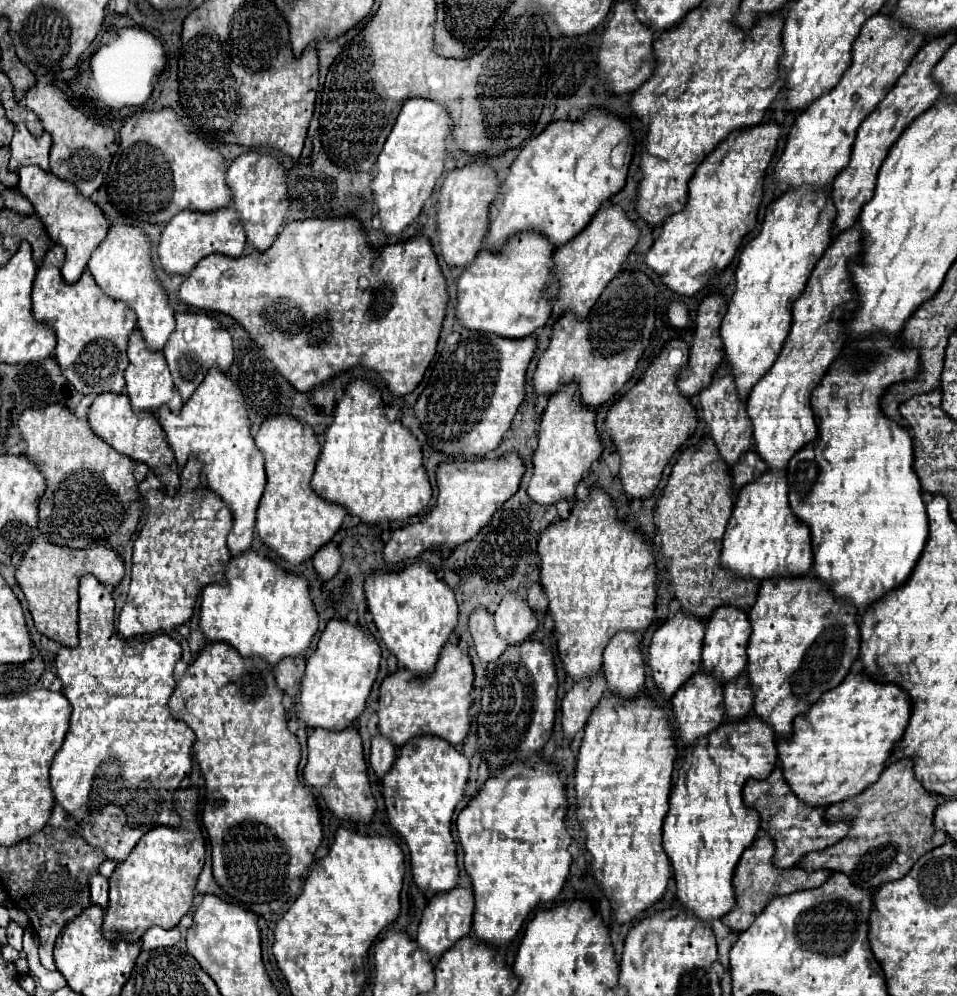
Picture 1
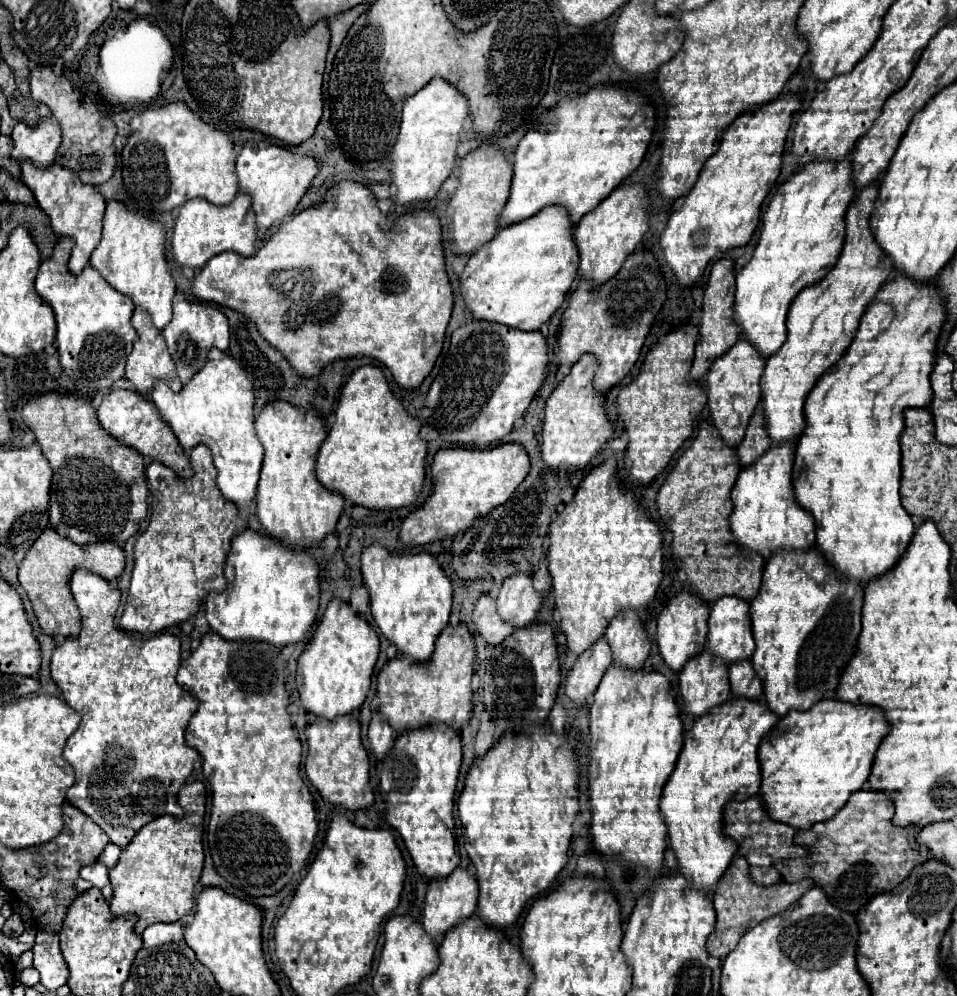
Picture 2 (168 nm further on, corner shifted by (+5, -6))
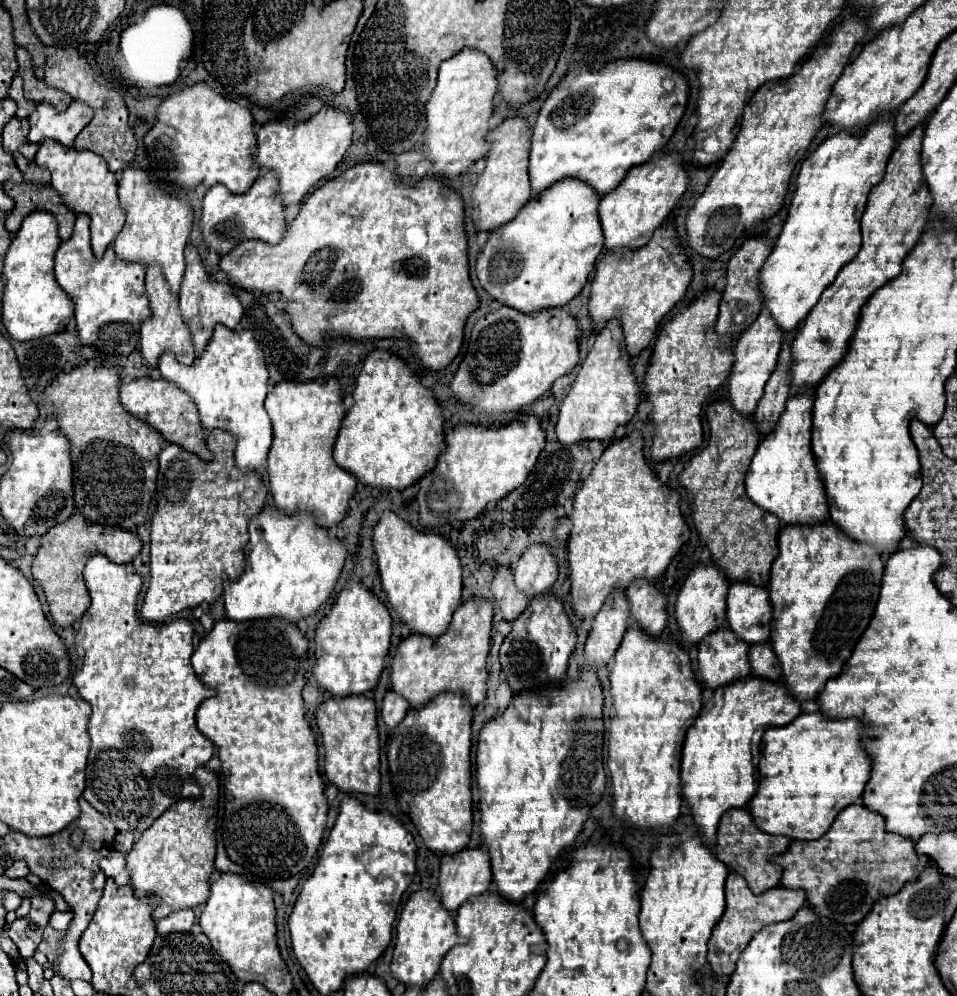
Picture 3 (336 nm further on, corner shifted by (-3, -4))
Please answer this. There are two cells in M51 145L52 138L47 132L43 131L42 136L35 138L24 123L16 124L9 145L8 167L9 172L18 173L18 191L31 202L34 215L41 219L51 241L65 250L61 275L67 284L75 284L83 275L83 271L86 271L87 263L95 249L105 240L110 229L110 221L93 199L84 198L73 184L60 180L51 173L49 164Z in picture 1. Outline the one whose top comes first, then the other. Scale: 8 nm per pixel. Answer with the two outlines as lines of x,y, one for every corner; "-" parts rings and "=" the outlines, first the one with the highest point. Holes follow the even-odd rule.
24,123
16,124
9,145
9,172
18,173
22,166
39,166
44,172
50,171
50,148
52,138
43,131
42,136
35,138
29,133
=
27,165
18,170
18,175
18,191
21,196
29,199
34,215
41,219
54,245
62,246
65,250
61,268
63,279
67,284
75,284
83,275
83,271
86,271
87,263
95,249
105,240
110,229
110,221
93,199
84,198
73,184
60,180
51,171
44,172
39,166

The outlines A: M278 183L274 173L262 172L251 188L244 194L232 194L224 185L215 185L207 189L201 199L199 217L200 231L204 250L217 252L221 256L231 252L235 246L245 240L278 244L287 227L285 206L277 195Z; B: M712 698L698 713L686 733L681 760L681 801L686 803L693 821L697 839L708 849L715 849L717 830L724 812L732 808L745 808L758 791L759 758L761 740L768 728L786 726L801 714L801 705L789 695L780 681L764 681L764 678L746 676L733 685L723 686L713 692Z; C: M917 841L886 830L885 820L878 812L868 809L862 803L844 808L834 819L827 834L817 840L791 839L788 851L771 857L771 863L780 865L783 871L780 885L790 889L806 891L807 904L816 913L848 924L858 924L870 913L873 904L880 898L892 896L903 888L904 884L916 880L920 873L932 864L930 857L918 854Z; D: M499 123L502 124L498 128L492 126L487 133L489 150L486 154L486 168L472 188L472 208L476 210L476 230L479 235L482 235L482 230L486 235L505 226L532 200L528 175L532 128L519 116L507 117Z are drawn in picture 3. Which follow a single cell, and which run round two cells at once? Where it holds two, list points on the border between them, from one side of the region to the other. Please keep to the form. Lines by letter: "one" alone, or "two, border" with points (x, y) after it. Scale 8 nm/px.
A: one
B: one
C: one
D: one

